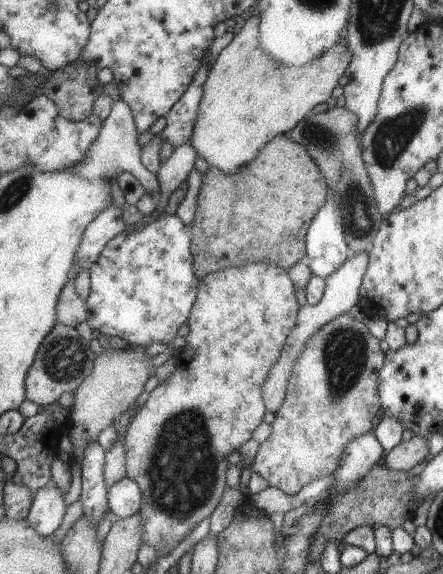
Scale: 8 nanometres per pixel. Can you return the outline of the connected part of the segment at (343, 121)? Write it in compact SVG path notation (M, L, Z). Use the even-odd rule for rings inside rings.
M345 107L328 108L325 112L313 114L310 113L301 119L295 128L291 128L289 137L291 141L303 145L306 151L310 153L310 157L316 162L317 168L326 177L326 187L329 193L335 194L338 197L338 208L343 212L343 228L347 228L347 244L351 244L351 254L359 251L367 251L372 240L374 239L377 224L382 220L378 213L378 208L375 202L371 202L372 184L369 180L365 165L362 159L362 151L360 148L360 138L356 135L356 124L358 118L349 112Z

